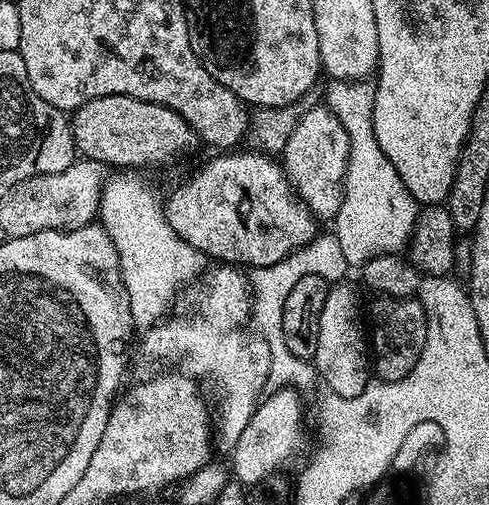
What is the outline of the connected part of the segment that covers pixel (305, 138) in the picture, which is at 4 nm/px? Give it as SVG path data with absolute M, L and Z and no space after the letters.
M328 106L313 107L310 111L302 110L297 117L297 124L287 137L283 152L285 176L293 187L297 198L318 221L336 220L343 205L345 192L345 174L349 156L349 134L339 121L339 117Z

